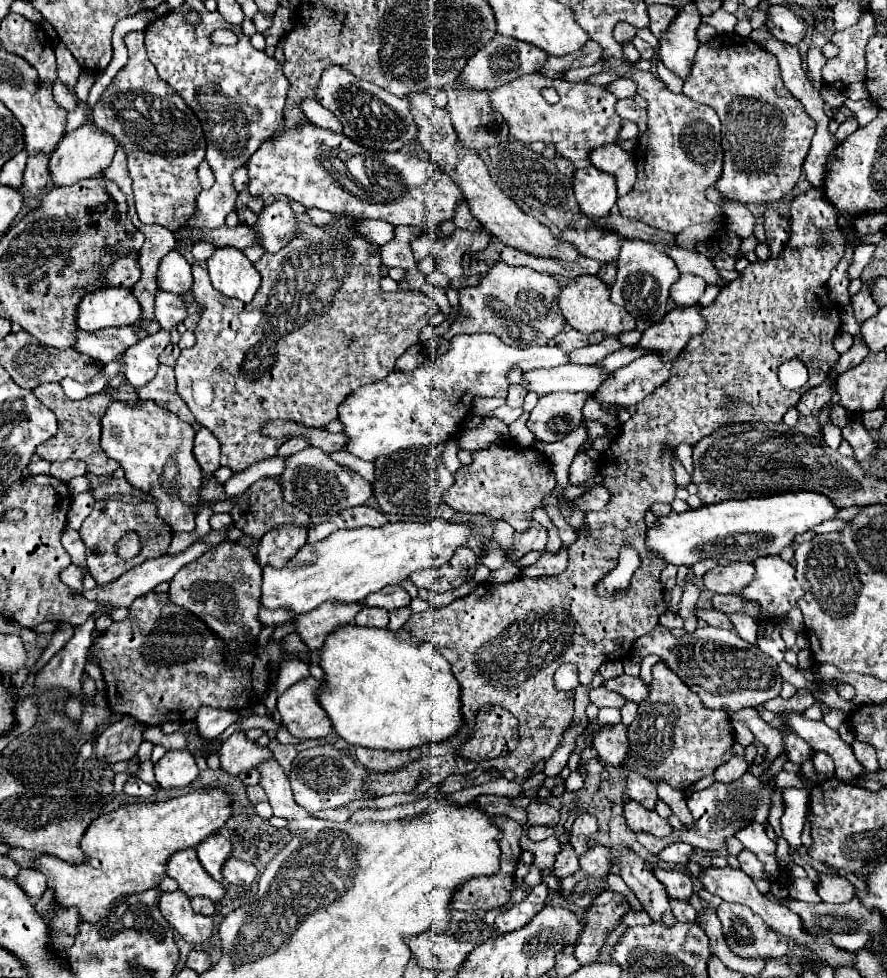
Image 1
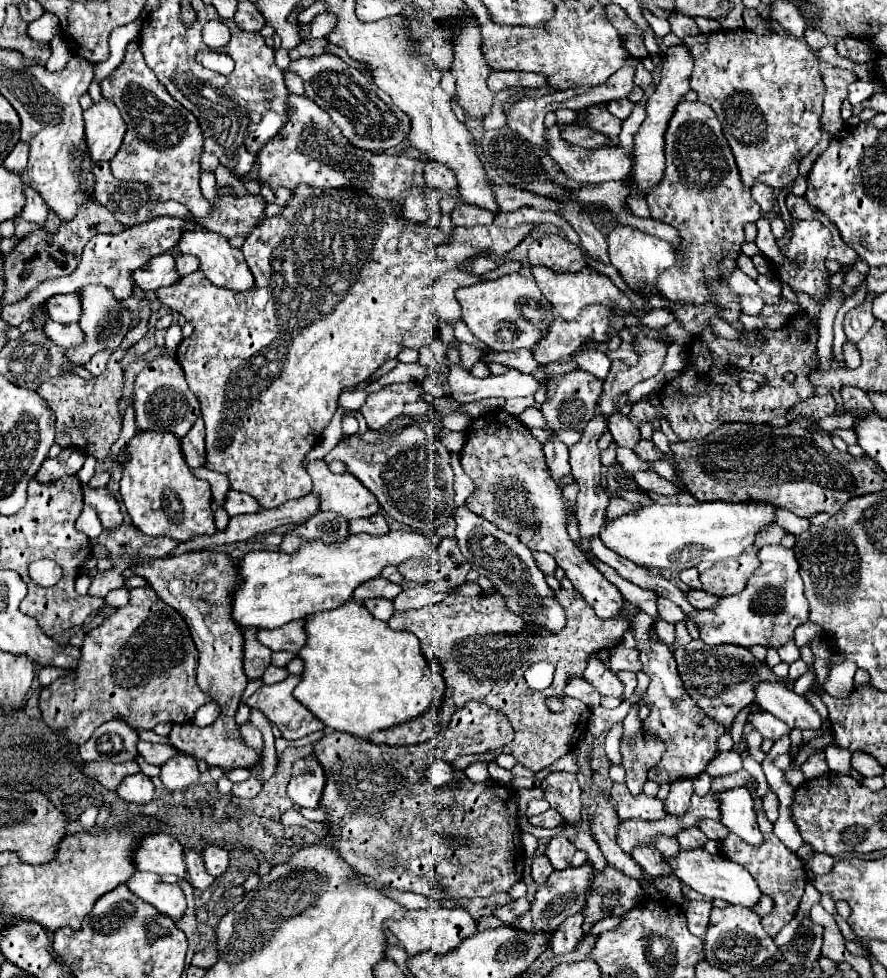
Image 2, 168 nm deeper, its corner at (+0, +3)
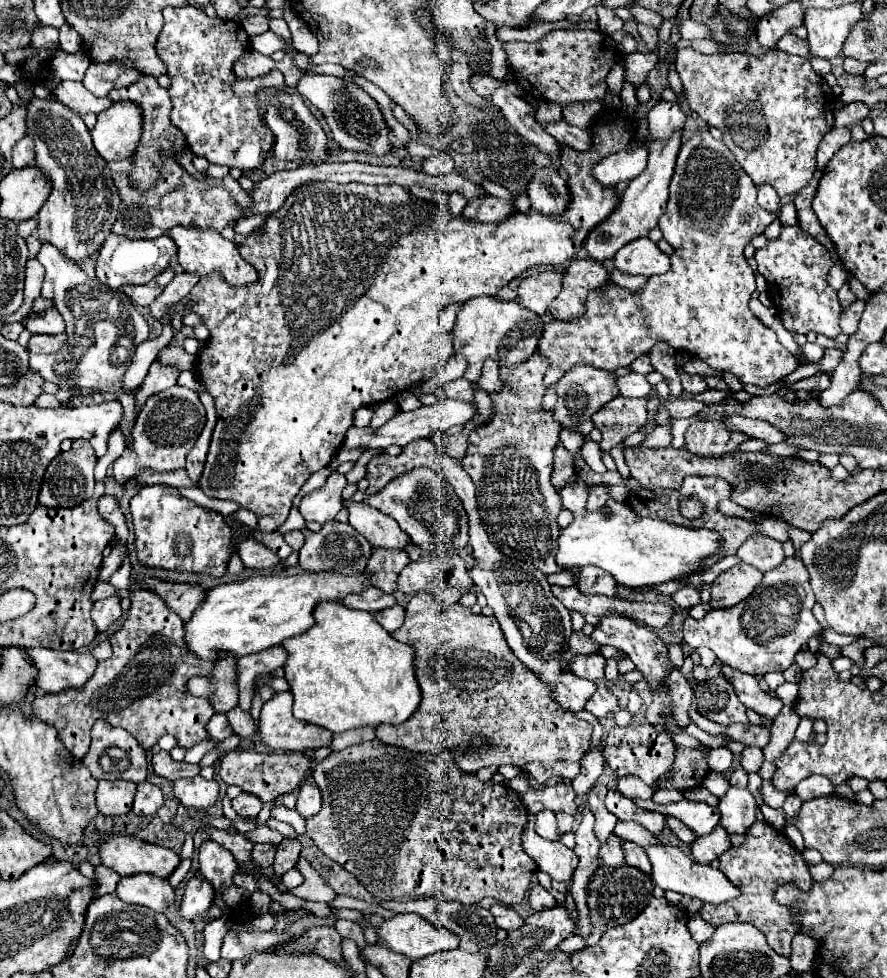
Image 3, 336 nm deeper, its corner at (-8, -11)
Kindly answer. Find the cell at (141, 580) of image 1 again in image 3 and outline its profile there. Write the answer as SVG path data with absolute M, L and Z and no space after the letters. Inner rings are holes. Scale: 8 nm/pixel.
M333 472L327 478L327 484L321 490L315 490L307 496L303 496L299 504L299 512L306 522L317 522L324 525L335 519L341 506L341 490L347 484L345 476Z

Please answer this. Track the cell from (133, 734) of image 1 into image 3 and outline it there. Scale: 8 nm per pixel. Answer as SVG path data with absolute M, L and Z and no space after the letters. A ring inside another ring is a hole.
M97 720L91 730L91 748L83 756L83 764L97 780L127 780L127 782L143 782L147 778L147 752L137 744L137 740L123 728L115 728L105 720Z

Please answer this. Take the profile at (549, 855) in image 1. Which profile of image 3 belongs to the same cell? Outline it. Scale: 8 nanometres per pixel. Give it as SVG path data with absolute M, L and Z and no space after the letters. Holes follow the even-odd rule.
M541 884L539 886L535 886L533 890L531 890L531 896L529 896L529 902L531 902L531 908L533 910L545 910L545 908L551 908L551 906L555 906L555 898L551 896L551 892L549 890L545 890Z

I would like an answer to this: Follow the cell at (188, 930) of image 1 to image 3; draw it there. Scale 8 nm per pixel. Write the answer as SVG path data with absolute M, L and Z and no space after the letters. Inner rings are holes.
M149 874L121 878L117 884L117 896L125 902L147 906L161 914L175 902L175 890L169 880Z

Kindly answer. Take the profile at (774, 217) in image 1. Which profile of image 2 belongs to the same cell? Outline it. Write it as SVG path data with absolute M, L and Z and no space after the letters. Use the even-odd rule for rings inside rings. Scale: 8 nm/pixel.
M755 182L751 186L751 196L759 202L761 210L765 214L773 214L773 208L775 208L775 190L763 182Z

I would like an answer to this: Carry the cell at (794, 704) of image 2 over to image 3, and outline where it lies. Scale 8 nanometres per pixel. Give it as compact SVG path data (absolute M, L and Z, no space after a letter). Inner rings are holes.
M723 666L721 674L727 676L727 680L731 680L731 684L737 690L739 700L747 708L755 710L761 718L767 718L767 720L775 720L775 716L779 716L779 712L783 708L783 702L777 696L771 696L769 692L761 690L759 680L755 676L743 674L739 670L731 670L729 666Z

